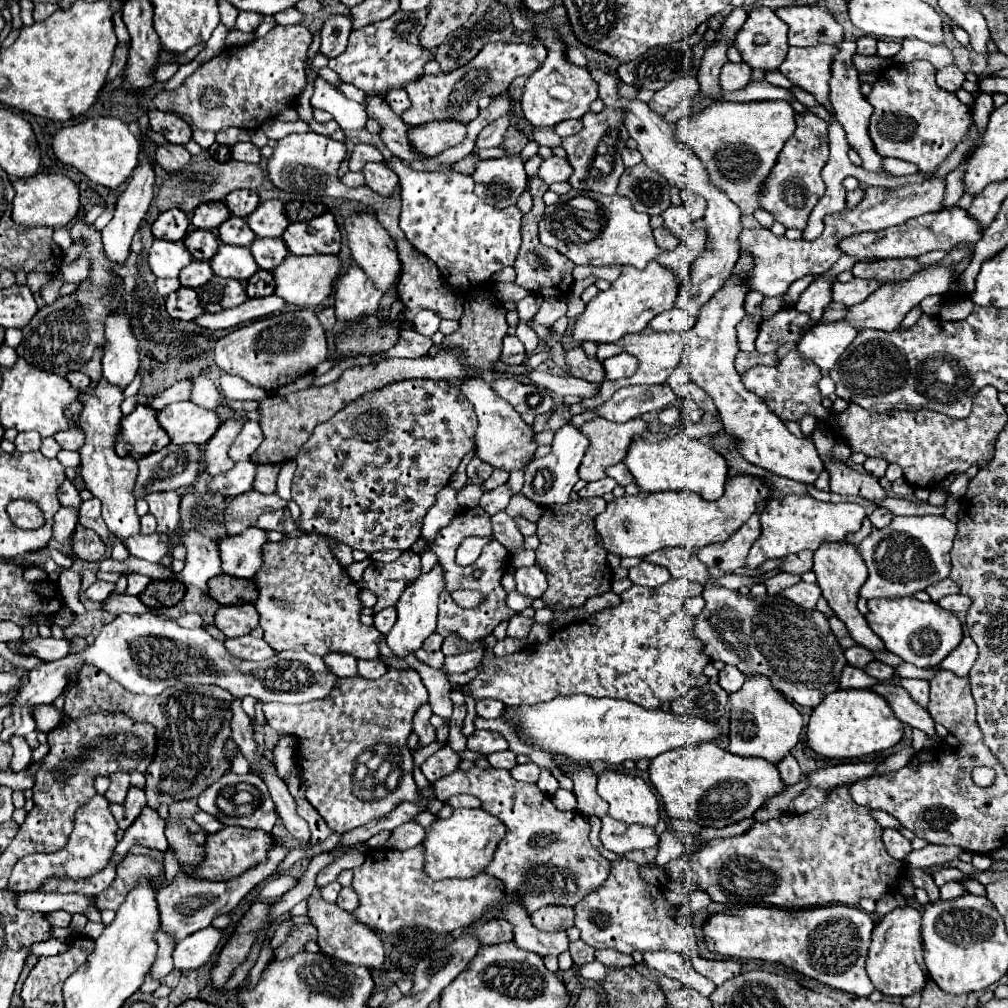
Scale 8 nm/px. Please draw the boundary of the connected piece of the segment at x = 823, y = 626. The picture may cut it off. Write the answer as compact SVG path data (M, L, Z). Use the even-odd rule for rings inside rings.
M683 547L659 549L647 555L645 561L667 567L673 577L699 579L699 583L705 585L705 607L695 619L693 633L705 643L705 653L713 661L721 659L723 663L733 663L747 677L753 673L769 677L775 689L779 689L789 701L803 707L817 707L829 693L841 689L839 675L845 667L843 649L839 649L825 615L817 609L803 609L781 595L755 599L715 585L711 581L709 567L701 563L695 553Z

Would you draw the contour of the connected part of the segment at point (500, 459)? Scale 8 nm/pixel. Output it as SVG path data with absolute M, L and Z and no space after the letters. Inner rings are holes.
M481 375L463 377L457 387L467 397L467 401L475 407L475 413L477 413L477 421L479 421L479 427L475 433L477 457L481 461L485 461L493 467L501 467L505 471L525 467L533 459L537 445L533 443L531 427L523 423L521 415L505 399L499 399L499 395L495 395L495 389L491 387L491 383L485 381Z

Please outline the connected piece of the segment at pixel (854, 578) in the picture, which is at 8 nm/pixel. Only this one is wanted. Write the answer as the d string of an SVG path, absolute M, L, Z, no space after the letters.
M837 541L837 543L823 543L817 551L815 551L815 565L813 565L813 573L817 575L817 585L823 591L823 597L827 599L829 607L835 611L835 615L847 625L847 631L851 633L853 641L857 645L863 645L871 651L885 651L883 641L877 639L877 635L871 631L869 623L865 621L865 617L859 613L857 609L857 599L859 599L859 591L867 579L867 567L863 563L863 559L859 559L857 547L853 547L851 543L845 541Z

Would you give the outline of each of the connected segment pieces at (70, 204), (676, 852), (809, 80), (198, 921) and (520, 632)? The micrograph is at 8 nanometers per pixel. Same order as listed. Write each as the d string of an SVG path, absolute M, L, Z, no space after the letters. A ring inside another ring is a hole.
M37 173L27 179L15 179L13 181L15 197L13 197L13 211L11 217L15 223L25 227L65 227L79 211L79 189L67 175L45 175Z
M663 831L661 833L661 841L659 841L659 853L657 853L657 865L659 867L663 867L663 865L667 865L669 863L669 859L677 859L681 853L683 853L683 849L685 849L685 845L681 843L681 839L677 839L671 831Z
M819 43L815 47L789 47L779 71L797 87L809 91L821 105L829 105L831 61L837 45Z
M275 845L271 851L269 851L269 859L257 867L253 867L251 871L245 871L241 877L237 879L229 879L229 881L207 881L207 879L193 879L193 877L187 877L183 875L181 871L171 879L167 881L165 873L161 875L161 887L159 887L159 911L161 911L161 927L163 931L167 931L175 943L183 941L187 935L203 929L203 927L209 927L211 921L217 917L217 915L223 915L223 913L229 913L237 907L237 903L255 887L259 885L261 881L265 881L267 877L271 877L277 869L277 865L281 863L281 859L287 855L287 849L283 849L281 845Z
M513 615L509 619L509 627L507 627L507 637L515 637L515 639L527 639L531 627L535 625L535 619L523 617L523 615Z

